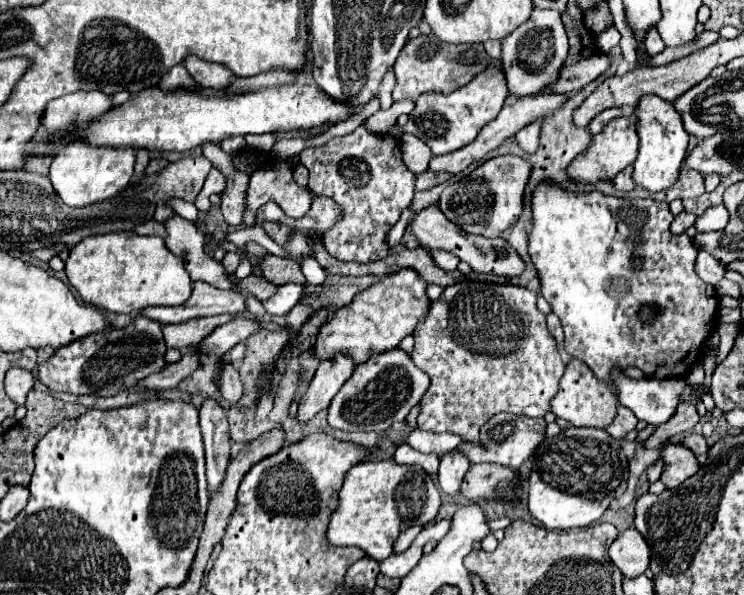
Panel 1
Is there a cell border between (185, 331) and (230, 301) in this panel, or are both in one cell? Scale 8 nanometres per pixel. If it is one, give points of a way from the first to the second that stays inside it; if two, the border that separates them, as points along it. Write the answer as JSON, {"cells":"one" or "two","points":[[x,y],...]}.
{"cells":"two","points":[[162,325],[177,324],[180,322],[185,322],[186,320],[191,320],[192,318],[210,317],[217,316],[220,314],[231,314],[234,316]]}

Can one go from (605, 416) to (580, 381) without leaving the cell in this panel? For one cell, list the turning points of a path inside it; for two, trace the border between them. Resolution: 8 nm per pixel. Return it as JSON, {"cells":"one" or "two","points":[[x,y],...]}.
{"cells":"one","points":[[594,396]]}

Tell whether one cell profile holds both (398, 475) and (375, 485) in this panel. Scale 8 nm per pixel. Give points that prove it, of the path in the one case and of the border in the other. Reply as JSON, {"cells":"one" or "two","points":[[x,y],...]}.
{"cells":"one","points":[[386,488]]}

